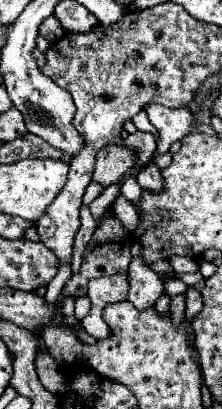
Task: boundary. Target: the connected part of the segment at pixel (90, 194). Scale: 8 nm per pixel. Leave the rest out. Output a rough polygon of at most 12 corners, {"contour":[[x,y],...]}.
{"contour":[[91,181],[85,190],[82,203],[89,205],[104,188]]}

